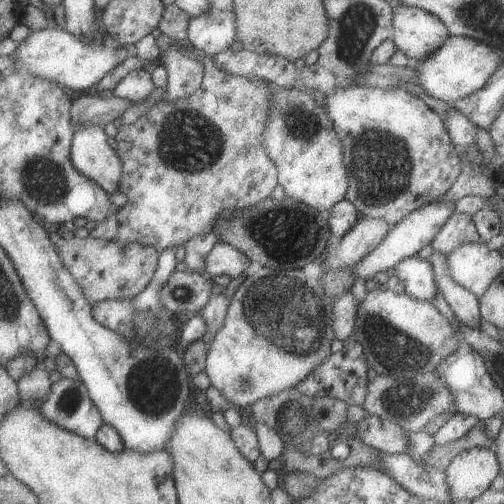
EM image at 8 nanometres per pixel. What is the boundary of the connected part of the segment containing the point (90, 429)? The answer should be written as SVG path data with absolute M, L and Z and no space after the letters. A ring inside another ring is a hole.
M63 377L53 385L45 404L38 408L51 422L89 439L96 438L105 423L82 379Z

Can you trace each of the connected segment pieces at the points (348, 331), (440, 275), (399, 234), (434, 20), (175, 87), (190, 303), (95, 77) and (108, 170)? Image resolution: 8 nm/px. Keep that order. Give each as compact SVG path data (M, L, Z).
M349 292L341 298L334 299L333 309L333 326L335 328L335 336L344 344L352 340L351 334L354 333L357 318L359 318L359 306L361 302Z
M434 251L428 259L435 270L438 292L443 292L458 319L469 328L481 328L484 318L480 309L480 298L451 276L447 254Z
M440 201L429 202L427 206L421 206L421 208L406 216L397 226L394 226L391 232L385 237L385 240L353 268L355 280L362 279L364 281L366 279L372 279L378 272L387 272L387 270L391 269L395 270L397 264L401 264L403 260L415 256L425 246L431 245L435 238L437 238L437 234L449 222L449 218L457 212L453 210L455 202L445 204L445 202Z
M399 5L394 9L395 44L413 62L421 62L443 48L443 44L452 37L446 22L436 14L405 5Z
M173 46L167 54L162 55L162 64L167 70L167 88L165 96L155 102L156 105L173 104L176 100L185 100L193 96L204 81L206 66L203 61L189 58L179 46Z
M175 271L161 290L163 306L169 313L190 317L201 313L211 298L212 276L202 271Z
M57 27L32 31L21 41L12 53L13 64L5 69L3 74L13 74L17 70L27 70L31 76L45 78L51 82L58 82L66 90L89 90L97 87L111 70L115 70L121 63L119 52L107 48L105 44L83 42L71 32Z
M79 126L75 131L72 159L75 168L98 182L111 196L119 193L123 180L123 160L109 144L102 126Z

